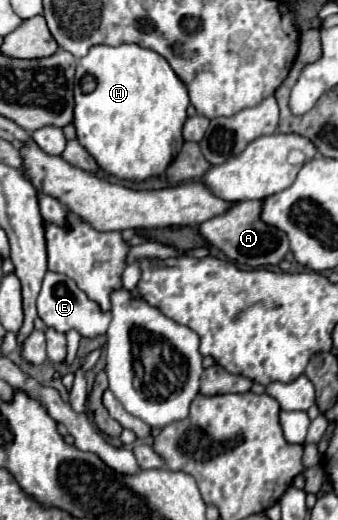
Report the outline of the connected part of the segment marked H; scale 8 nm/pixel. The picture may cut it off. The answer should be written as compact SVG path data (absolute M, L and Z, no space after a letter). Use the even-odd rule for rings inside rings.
M125 43L125 45L117 45L117 47L109 47L109 45L99 45L93 47L85 57L81 57L77 61L77 73L75 73L75 111L73 111L73 125L77 129L77 139L79 143L89 151L89 155L97 161L97 165L109 173L115 175L117 179L123 181L147 181L149 177L159 177L167 171L167 167L173 163L173 159L177 157L177 153L183 147L183 123L187 121L187 107L189 107L189 93L185 83L179 79L179 75L171 69L171 65L167 63L167 59L163 59L159 53L133 45L133 43Z

